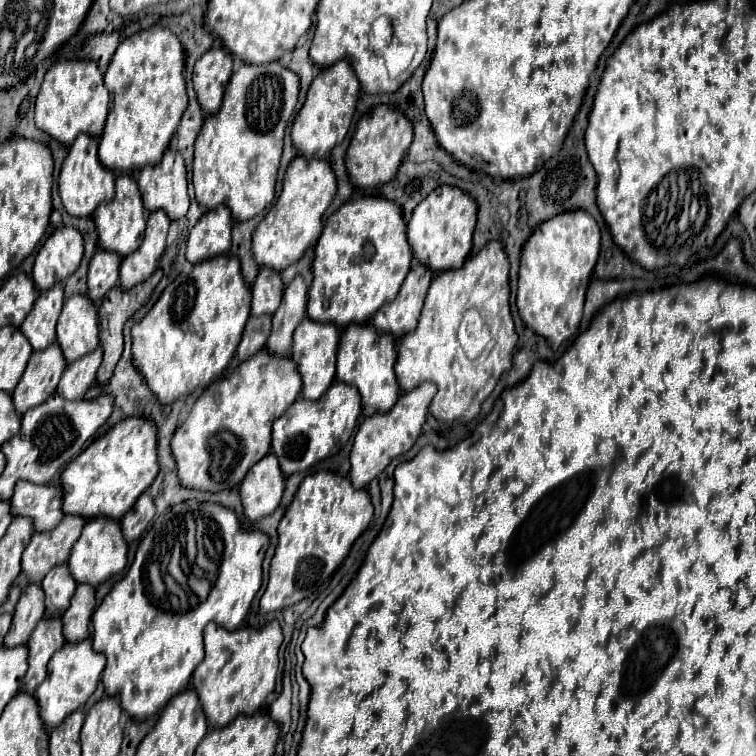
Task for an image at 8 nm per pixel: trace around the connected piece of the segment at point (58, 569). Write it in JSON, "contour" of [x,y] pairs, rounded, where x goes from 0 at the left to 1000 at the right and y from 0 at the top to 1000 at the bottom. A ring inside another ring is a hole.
{"contour":[[[75,746],[54,770],[54,778],[60,780],[60,799],[62,799],[62,815],[81,812],[91,804],[91,794],[99,783],[102,770],[91,759],[89,746]]]}

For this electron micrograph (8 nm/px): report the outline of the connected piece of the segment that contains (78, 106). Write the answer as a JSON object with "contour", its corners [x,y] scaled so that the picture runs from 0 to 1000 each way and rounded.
{"contour":[[[78,79],[60,95],[46,135],[46,164],[83,193],[97,190],[107,175],[118,180],[134,180],[142,148],[144,122],[136,114],[136,98],[123,79]]]}

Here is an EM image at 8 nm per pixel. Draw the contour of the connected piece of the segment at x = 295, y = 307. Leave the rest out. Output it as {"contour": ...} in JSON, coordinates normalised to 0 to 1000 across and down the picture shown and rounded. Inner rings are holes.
{"contour":[[[390,365],[377,381],[369,410],[361,415],[361,437],[353,450],[353,463],[366,471],[382,471],[388,458],[388,439],[406,413],[409,378],[401,365]]]}

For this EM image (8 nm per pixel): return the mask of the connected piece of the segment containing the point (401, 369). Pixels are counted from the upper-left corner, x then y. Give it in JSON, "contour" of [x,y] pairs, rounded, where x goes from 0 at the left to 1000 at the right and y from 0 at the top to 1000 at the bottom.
{"contour":[[[652,317],[642,328],[636,328],[631,336],[618,341],[612,354],[589,357],[573,368],[552,434],[530,450],[522,495],[530,508],[530,516],[544,516],[546,511],[560,508],[560,505],[573,505],[578,511],[578,521],[567,537],[570,548],[578,556],[620,558],[634,548],[636,534],[655,516],[663,497],[676,489],[679,484],[676,468],[679,468],[681,455],[684,455],[684,439],[681,439],[681,429],[679,429],[676,407],[673,407],[673,344],[671,344],[665,323]]]}

